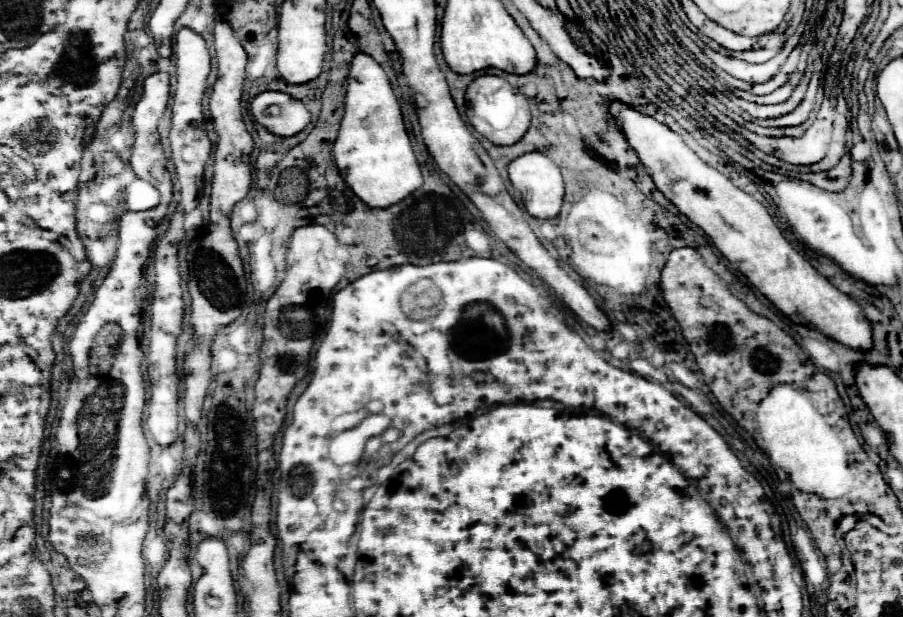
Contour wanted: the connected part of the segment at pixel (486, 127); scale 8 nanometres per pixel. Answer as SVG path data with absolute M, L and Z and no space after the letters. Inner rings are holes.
M492 74L478 76L466 90L466 102L468 102L468 122L474 126L474 130L478 130L478 134L482 134L494 144L500 146L516 144L530 128L530 106L526 96L498 76ZM478 98L488 100L478 102Z

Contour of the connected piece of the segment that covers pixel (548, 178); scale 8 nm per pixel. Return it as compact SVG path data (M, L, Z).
M542 152L522 154L510 162L508 174L510 174L512 186L522 194L522 202L524 202L530 216L556 218L560 214L562 198L564 198L564 180L562 180L560 168L550 158L546 158Z

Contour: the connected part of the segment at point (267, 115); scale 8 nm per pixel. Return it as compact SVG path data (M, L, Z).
M262 92L252 102L252 114L258 124L276 136L296 136L310 124L306 106L284 92Z

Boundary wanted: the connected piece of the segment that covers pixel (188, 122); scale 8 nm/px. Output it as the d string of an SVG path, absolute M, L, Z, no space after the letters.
M182 28L176 34L174 50L178 56L176 62L178 84L174 92L174 104L172 104L172 128L170 128L172 154L210 154L210 140L202 128L204 124L202 96L206 92L206 78L210 74L210 52L206 48L204 38L190 28Z

